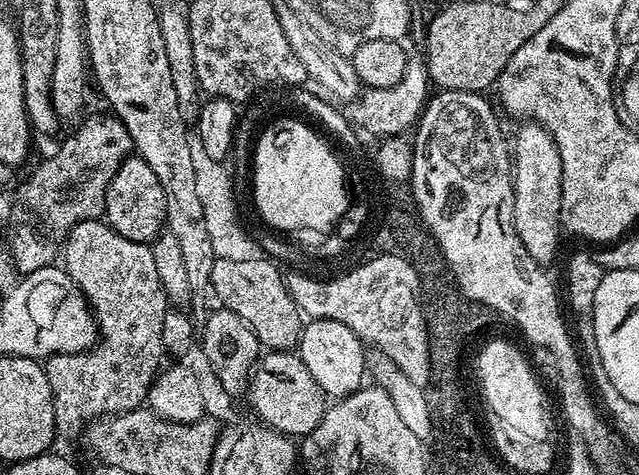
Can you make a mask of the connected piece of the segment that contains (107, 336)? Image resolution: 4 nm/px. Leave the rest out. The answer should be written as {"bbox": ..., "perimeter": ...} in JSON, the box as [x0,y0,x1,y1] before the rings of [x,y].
{"bbox":[43,219,167,435],"perimeter":[[[101,219],[77,223],[68,228],[66,235],[69,236],[65,239],[63,266],[93,310],[99,338],[85,351],[50,355],[44,360],[43,366],[47,385],[51,385],[53,394],[53,426],[60,434],[62,431],[65,435],[77,435],[81,430],[82,434],[87,425],[110,413],[133,411],[148,400],[149,387],[162,366],[161,355],[166,354],[163,345],[163,317],[167,310],[167,300],[163,281],[159,281],[159,272],[155,269],[155,257],[150,244],[123,237]]]}

